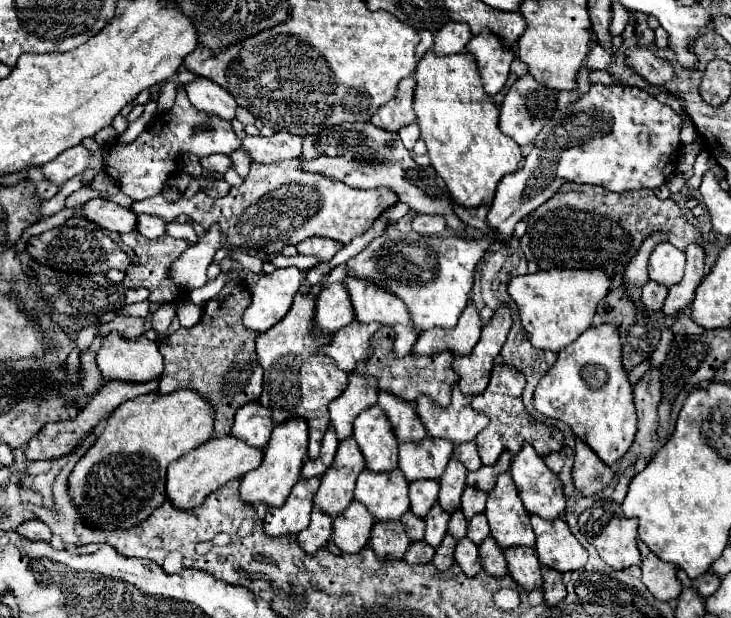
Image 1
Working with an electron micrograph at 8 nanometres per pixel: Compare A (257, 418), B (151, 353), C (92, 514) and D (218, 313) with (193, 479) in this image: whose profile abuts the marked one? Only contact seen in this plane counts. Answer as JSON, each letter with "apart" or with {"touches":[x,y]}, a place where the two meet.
{"A":{"touches":[246,442]},"B":"apart","C":{"touches":[179,458]},"D":{"touches":[222,436]}}

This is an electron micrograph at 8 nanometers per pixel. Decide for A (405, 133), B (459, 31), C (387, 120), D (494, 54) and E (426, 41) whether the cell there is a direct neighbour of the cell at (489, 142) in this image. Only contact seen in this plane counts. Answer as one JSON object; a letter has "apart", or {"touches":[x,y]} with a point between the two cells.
{"A":{"touches":[418,129]},"B":{"touches":[446,54]},"C":{"touches":[413,98]},"D":{"touches":[479,72]},"E":{"touches":[424,52]}}

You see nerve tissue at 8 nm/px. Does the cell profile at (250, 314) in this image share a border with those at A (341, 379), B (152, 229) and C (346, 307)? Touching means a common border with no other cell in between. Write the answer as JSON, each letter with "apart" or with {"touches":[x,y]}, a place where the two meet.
{"A":{"touches":[283,317]},"B":"apart","C":"apart"}

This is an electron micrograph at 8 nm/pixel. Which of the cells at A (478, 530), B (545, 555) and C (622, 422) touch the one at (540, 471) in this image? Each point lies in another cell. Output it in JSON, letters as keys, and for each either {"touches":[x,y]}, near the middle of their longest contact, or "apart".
{"A":"apart","B":{"touches":[544,518]},"C":"apart"}

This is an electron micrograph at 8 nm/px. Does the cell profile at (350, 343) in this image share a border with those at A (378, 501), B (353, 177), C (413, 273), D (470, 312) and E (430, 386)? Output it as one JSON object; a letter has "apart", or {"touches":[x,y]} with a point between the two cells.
{"A":"apart","B":"apart","C":"apart","D":"apart","E":{"touches":[370,347]}}

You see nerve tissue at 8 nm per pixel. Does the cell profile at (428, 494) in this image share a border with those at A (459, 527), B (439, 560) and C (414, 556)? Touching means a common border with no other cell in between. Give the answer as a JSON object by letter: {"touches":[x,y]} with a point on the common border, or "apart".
{"A":"apart","B":"apart","C":"apart"}

